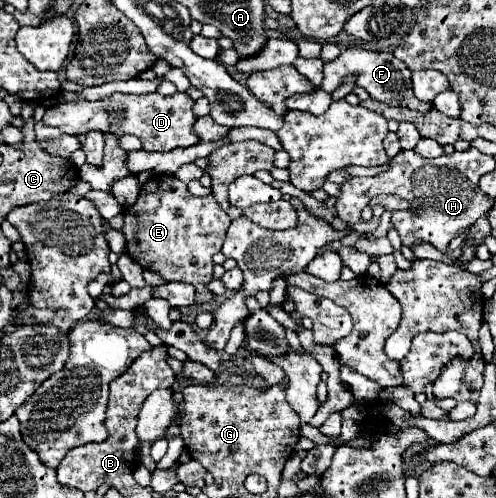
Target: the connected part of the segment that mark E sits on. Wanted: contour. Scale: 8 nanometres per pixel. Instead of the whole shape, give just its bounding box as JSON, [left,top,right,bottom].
[122,174,230,306]

